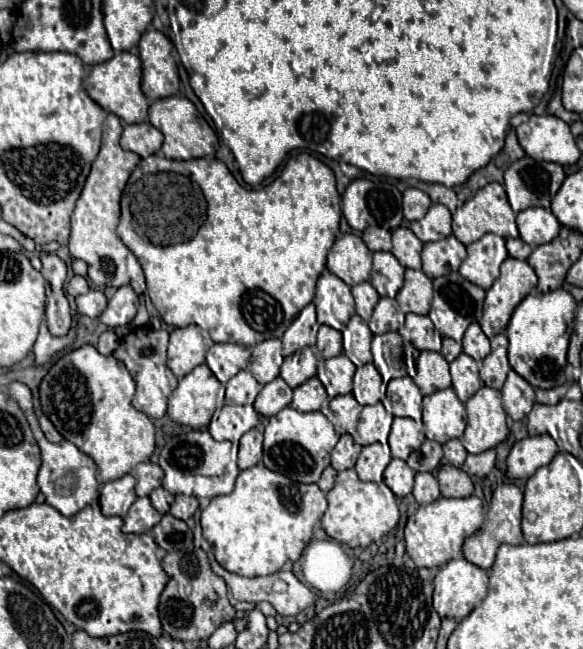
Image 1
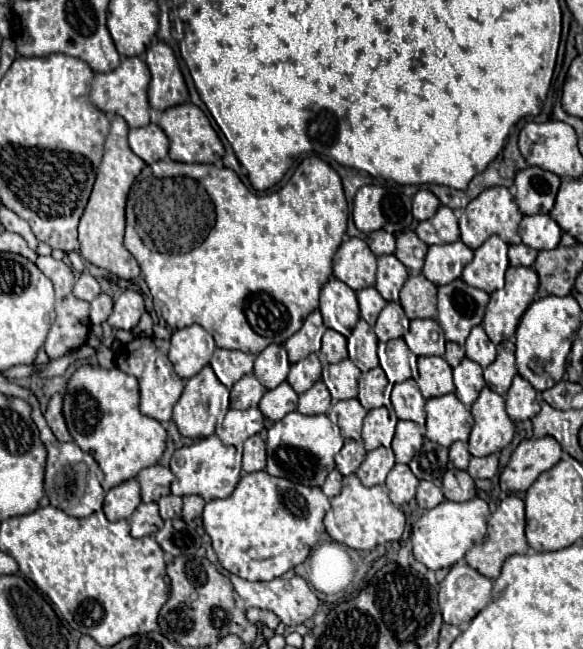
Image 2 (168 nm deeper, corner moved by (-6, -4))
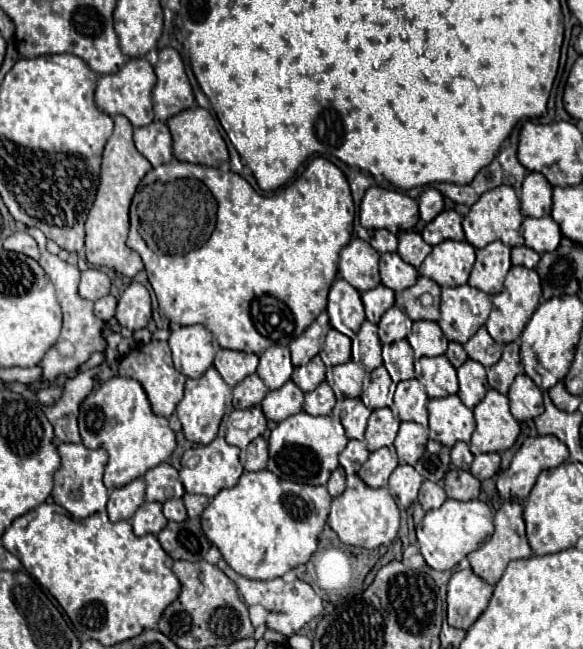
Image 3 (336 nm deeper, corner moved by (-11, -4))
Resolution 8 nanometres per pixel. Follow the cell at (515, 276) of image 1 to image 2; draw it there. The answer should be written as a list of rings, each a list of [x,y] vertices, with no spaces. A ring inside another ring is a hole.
[[[509,267],[505,273],[505,287],[491,293],[483,329],[489,339],[499,345],[515,335],[523,311],[533,303],[539,287],[539,277],[531,267]]]

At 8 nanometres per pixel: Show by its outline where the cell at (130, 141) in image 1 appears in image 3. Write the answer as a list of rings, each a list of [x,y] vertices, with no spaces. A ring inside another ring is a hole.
[[[154,121],[134,131],[136,149],[152,163],[152,167],[164,165],[172,159],[172,137],[162,121]]]

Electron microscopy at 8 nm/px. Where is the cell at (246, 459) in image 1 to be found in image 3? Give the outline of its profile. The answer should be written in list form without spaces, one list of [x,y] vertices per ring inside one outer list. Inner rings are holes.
[[[256,437],[248,445],[244,469],[246,471],[262,471],[262,469],[266,469],[266,463],[268,463],[268,443],[264,437]]]

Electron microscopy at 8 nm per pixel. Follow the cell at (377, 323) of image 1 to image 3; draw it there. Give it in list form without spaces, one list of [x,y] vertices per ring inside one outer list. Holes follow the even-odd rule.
[[[390,307],[380,323],[378,323],[378,335],[382,343],[392,343],[404,339],[412,330],[413,321],[398,307]]]

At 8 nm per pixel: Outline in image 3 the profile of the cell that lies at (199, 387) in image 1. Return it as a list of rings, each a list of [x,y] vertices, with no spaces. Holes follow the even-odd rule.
[[[210,367],[202,377],[186,381],[184,399],[176,407],[176,413],[180,417],[186,439],[192,443],[202,443],[202,445],[208,445],[212,439],[216,439],[220,421],[233,410],[232,388],[224,383],[224,379],[220,377],[220,373],[214,367]]]

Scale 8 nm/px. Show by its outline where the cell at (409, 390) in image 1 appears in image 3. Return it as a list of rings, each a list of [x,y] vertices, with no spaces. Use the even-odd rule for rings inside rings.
[[[408,379],[398,383],[394,393],[394,403],[398,407],[402,421],[414,421],[428,427],[428,411],[426,411],[428,401],[430,397],[418,379]]]

